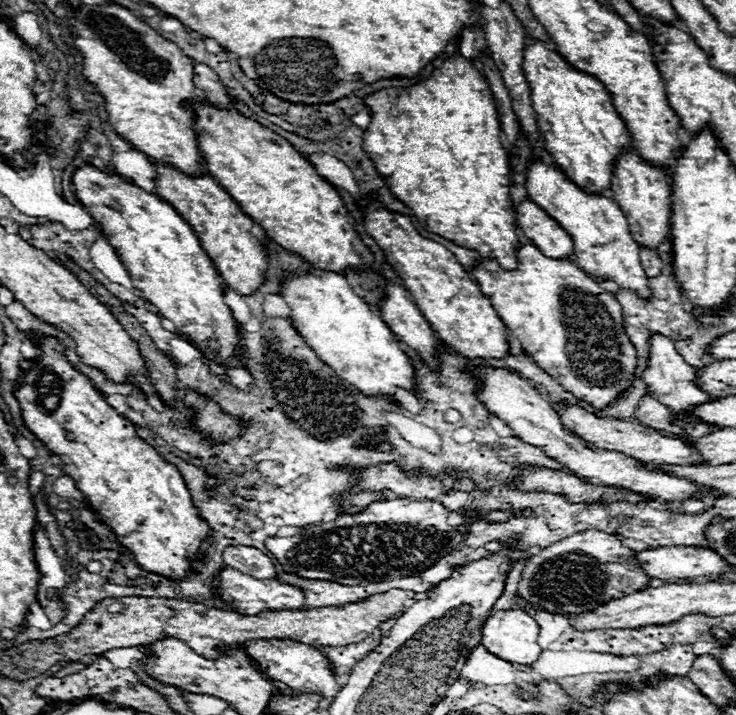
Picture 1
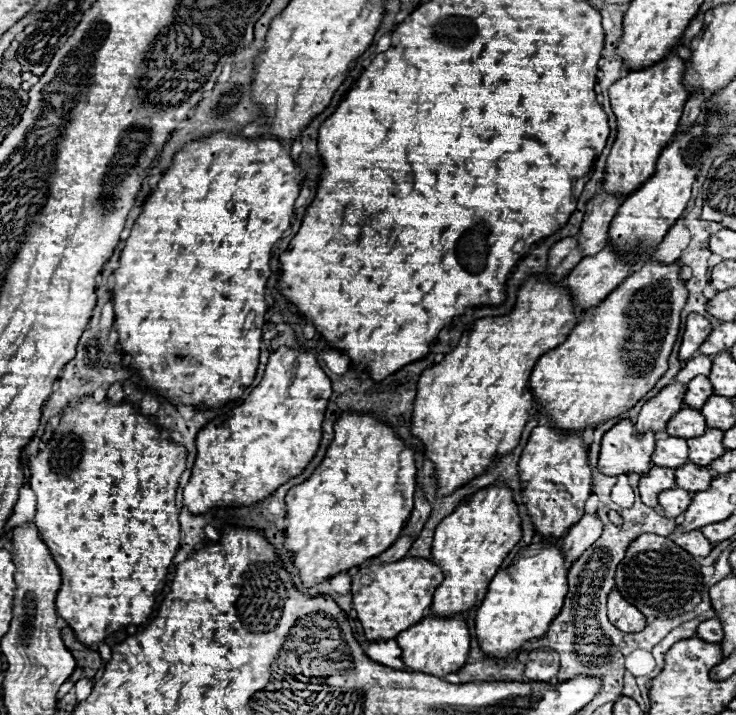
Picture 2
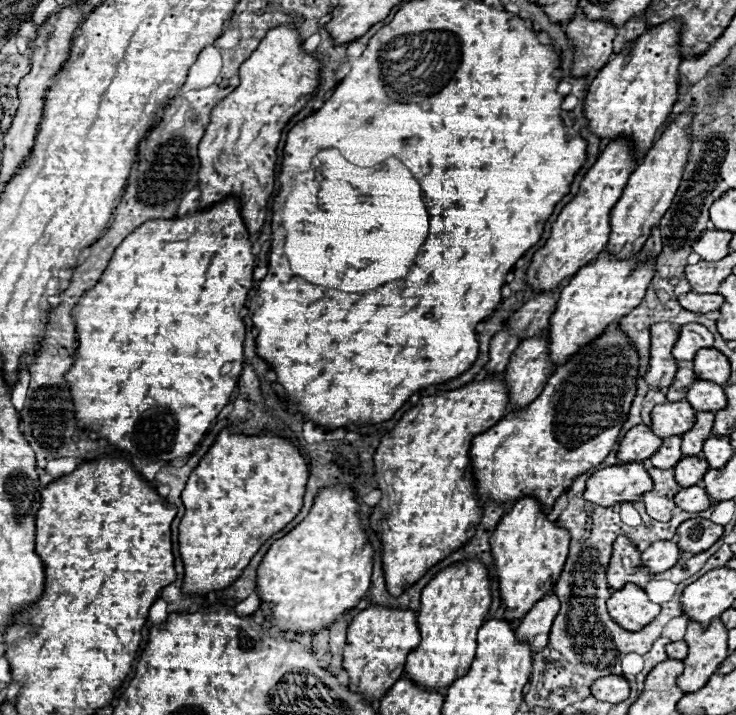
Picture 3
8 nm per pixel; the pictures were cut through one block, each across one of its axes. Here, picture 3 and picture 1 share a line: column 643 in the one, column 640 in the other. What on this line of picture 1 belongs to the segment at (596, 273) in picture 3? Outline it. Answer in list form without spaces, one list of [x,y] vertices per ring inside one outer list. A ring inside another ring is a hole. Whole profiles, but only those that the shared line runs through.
[[[534,158],[528,166],[526,188],[530,200],[538,204],[548,216],[552,216],[572,238],[574,242],[574,262],[580,270],[586,270],[594,280],[612,280],[620,288],[634,290],[642,300],[652,296],[648,286],[648,276],[640,264],[640,250],[636,242],[630,238],[628,222],[622,210],[606,196],[586,194],[556,164],[544,162],[544,158]]]

